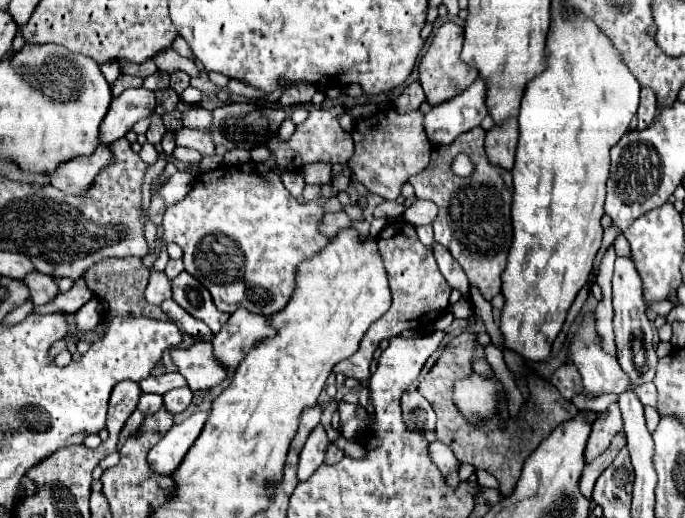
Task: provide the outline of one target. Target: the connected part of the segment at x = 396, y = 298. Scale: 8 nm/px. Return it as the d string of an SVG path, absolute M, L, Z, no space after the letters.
M391 221L379 233L377 241L379 241L379 251L383 255L383 261L385 261L385 267L389 273L393 305L379 321L375 321L367 329L365 337L359 343L357 353L353 353L349 359L337 363L333 369L335 373L343 373L345 377L351 377L359 383L363 383L369 377L369 365L371 365L373 353L383 339L391 339L405 329L417 329L417 331L425 329L449 307L449 295L451 295L451 287L447 285L445 277L439 273L433 251L417 239L413 225L409 225L405 221Z

